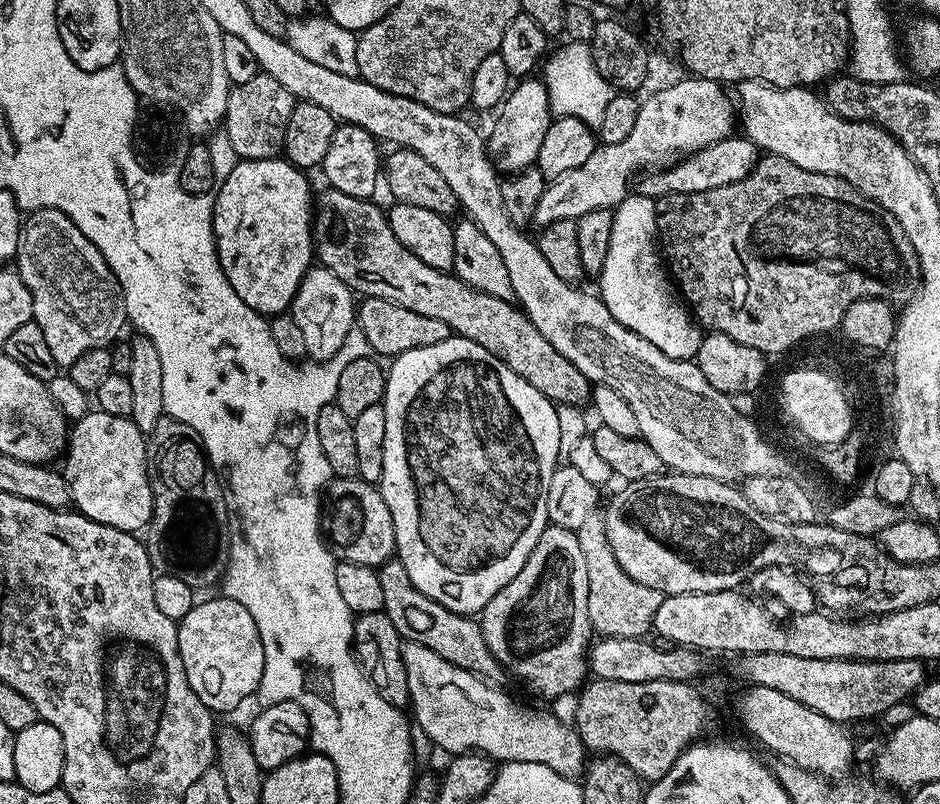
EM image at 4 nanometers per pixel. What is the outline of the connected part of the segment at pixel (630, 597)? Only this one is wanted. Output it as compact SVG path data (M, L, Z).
M593 514L586 518L575 533L578 546L582 546L582 558L586 558L588 613L593 633L600 638L647 637L652 632L654 614L658 614L658 606L662 606L664 601L664 593L650 586L642 586L642 582L634 582L634 578L630 578L630 574L618 566L618 558L614 558L614 550L610 550L610 542L606 538L603 515Z

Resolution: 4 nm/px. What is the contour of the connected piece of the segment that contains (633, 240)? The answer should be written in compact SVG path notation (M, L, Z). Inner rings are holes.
M629 194L621 204L616 205L610 226L610 248L606 250L606 262L600 271L598 283L600 301L618 322L622 322L622 326L626 326L626 330L638 334L638 338L646 338L650 346L658 346L662 354L675 360L692 360L699 354L702 328L686 307L662 259L656 230L656 200L653 197Z

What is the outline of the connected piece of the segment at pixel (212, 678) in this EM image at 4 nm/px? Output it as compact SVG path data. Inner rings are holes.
M217 594L213 600L193 603L190 614L178 622L176 633L186 682L209 712L228 712L255 693L264 669L264 647L258 626L242 602Z

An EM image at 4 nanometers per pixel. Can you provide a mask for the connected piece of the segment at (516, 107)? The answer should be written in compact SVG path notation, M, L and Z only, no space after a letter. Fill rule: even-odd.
M524 78L517 84L520 85L517 88L515 85L504 97L503 104L495 113L492 133L486 136L488 157L500 174L515 174L535 165L538 150L542 150L542 138L546 138L546 130L554 119L543 79Z

